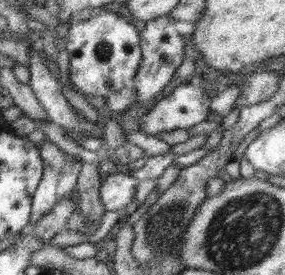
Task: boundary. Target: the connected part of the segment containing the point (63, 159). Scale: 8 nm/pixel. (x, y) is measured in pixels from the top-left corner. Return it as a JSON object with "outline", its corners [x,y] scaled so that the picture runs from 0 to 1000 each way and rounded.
{"outline":[[[172,505],[126,524],[151,589],[151,644],[126,687],[109,742],[109,789],[95,829],[126,815],[165,771],[193,756],[196,738],[249,713],[270,684],[288,585],[228,556]]]}

